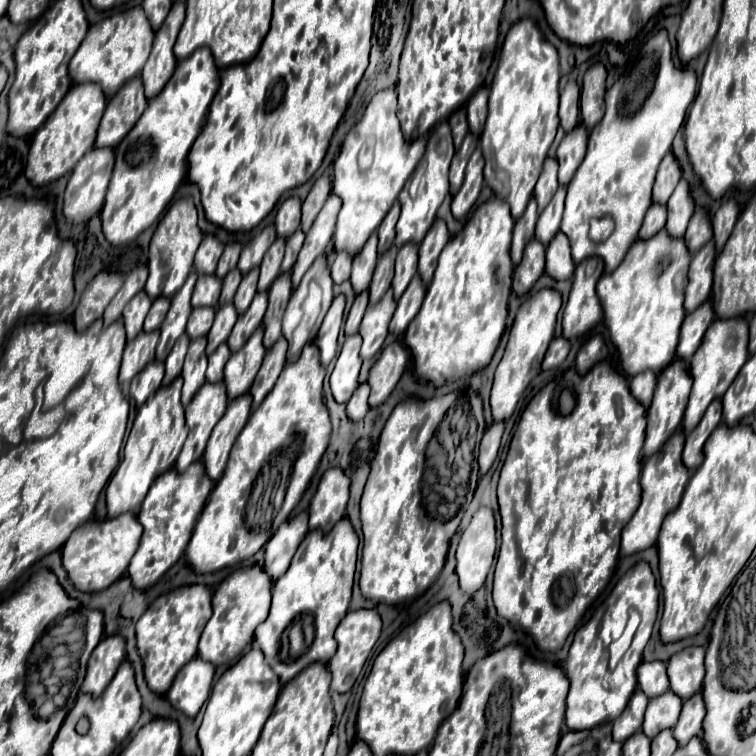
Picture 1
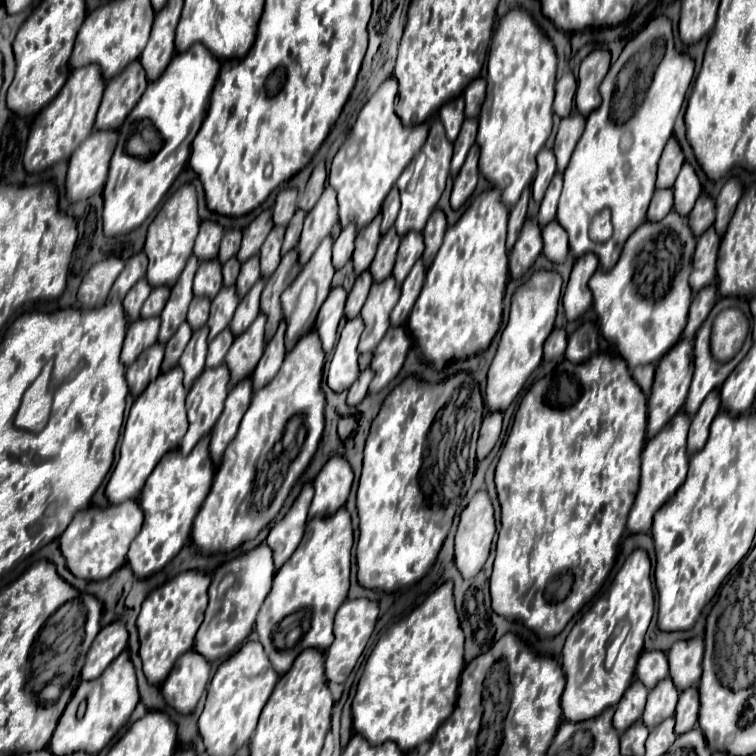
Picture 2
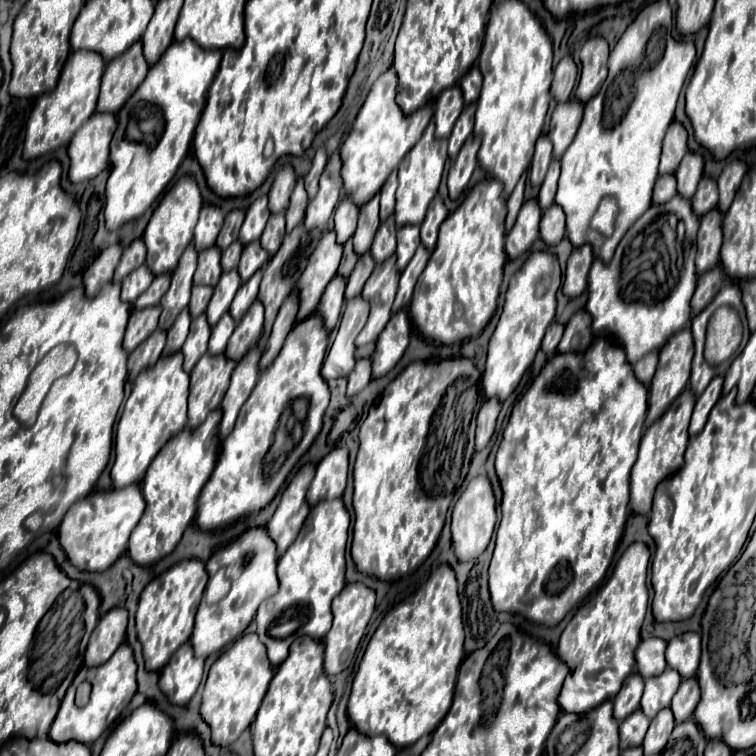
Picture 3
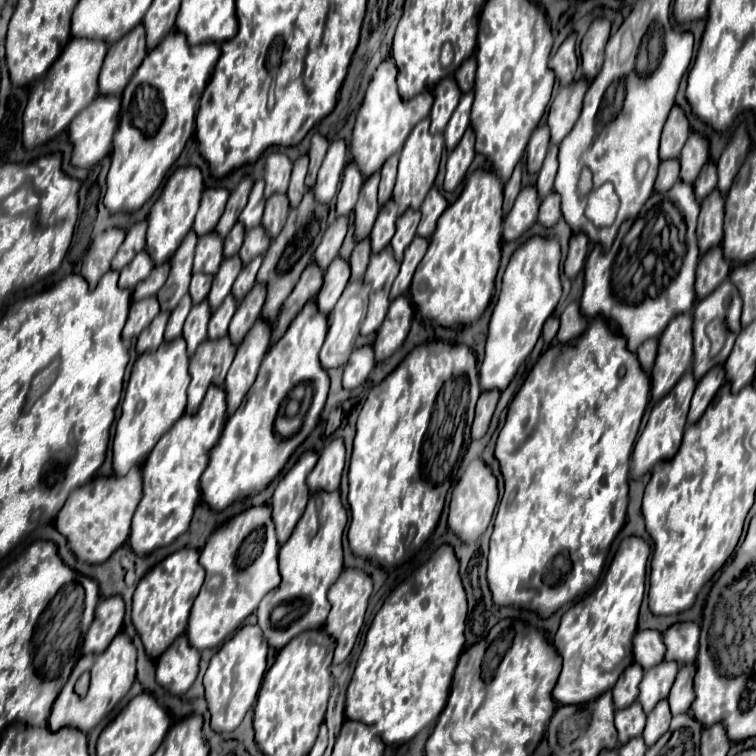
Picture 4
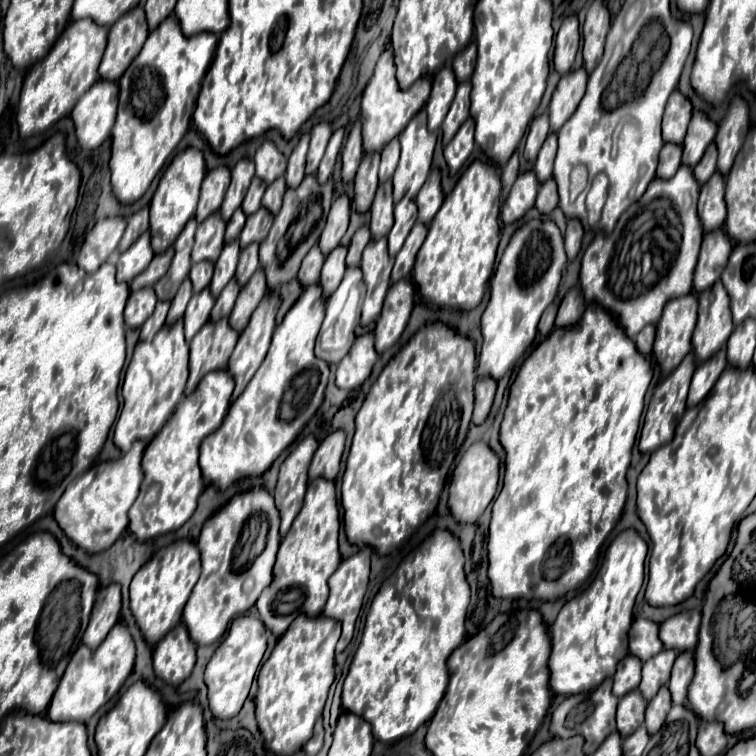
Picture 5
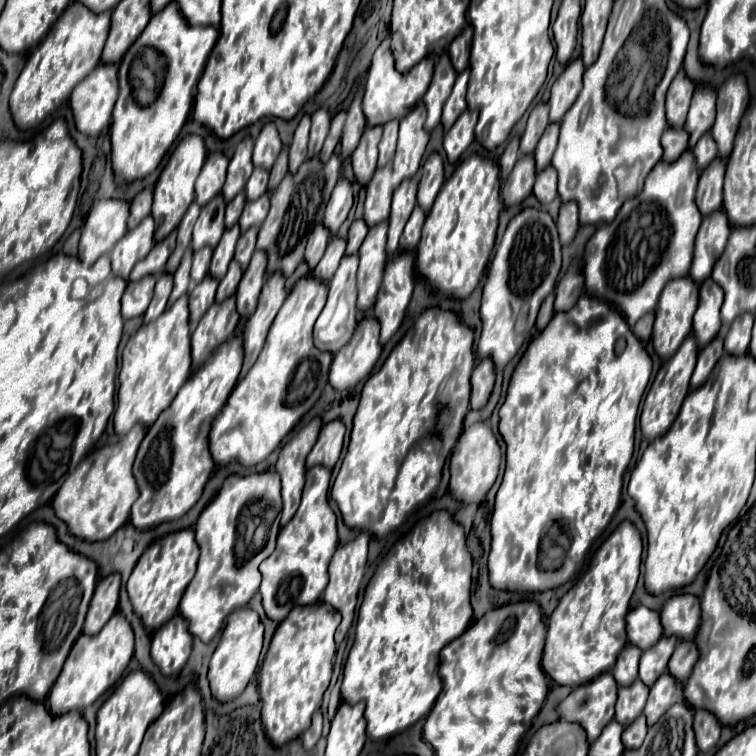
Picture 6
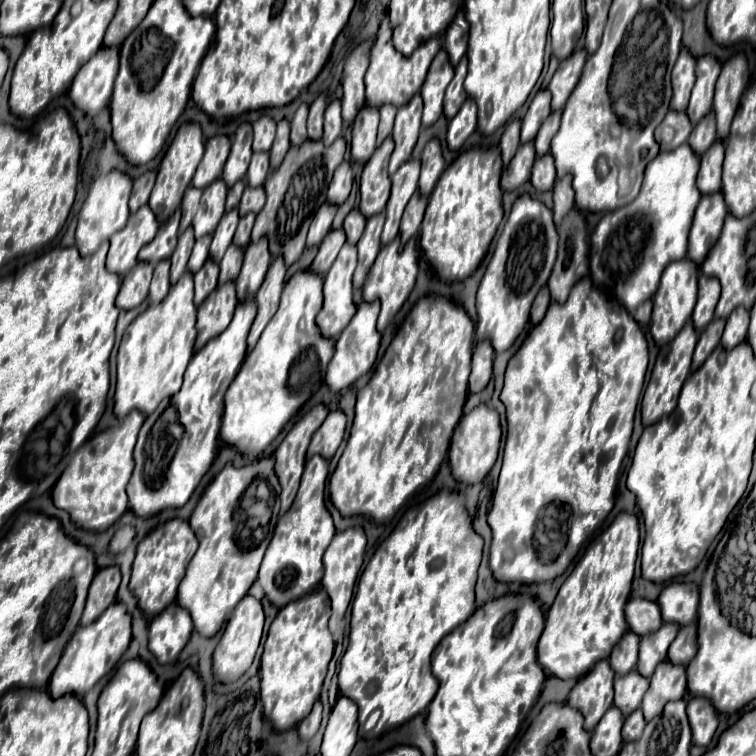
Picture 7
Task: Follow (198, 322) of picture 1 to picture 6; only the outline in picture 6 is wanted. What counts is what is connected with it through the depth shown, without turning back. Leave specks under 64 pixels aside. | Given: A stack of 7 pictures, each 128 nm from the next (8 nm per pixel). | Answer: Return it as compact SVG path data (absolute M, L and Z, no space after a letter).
M202 248L200 252L194 254L194 262L192 262L192 280L194 280L194 284L200 284L208 276L210 260L212 260L212 250L210 248Z

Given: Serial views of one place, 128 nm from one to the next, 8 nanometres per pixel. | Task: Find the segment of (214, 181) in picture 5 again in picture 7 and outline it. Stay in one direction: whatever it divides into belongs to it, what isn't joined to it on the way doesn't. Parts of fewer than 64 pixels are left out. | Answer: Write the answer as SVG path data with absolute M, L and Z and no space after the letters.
M214 136L212 140L208 140L204 158L200 162L200 168L196 170L192 186L204 190L214 180L218 180L222 176L222 168L226 164L228 154L230 154L230 140L226 136Z

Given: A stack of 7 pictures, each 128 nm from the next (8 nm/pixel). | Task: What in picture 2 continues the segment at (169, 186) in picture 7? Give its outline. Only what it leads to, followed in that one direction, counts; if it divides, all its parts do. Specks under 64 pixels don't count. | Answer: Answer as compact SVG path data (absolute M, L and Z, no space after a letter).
M186 184L166 200L166 204L160 208L158 216L154 218L154 222L148 228L144 252L150 260L146 280L152 288L156 288L156 286L172 288L176 284L176 280L180 278L180 272L184 270L184 266L192 254L198 228L200 228L200 218L198 218L198 210L196 210L196 190L192 184Z

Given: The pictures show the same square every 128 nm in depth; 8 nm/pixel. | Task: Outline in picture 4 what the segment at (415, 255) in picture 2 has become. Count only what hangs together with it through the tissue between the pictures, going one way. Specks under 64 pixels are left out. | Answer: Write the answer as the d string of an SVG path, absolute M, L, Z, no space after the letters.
M404 212L404 216L400 216L400 220L396 222L396 234L392 238L392 248L394 248L394 256L398 262L402 262L404 250L414 240L418 222L420 222L420 212Z

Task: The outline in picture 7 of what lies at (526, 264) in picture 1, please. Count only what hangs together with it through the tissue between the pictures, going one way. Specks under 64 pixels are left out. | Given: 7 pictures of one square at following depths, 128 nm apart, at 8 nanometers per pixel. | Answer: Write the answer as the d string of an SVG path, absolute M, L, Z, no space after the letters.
M532 142L522 144L520 152L516 152L516 156L512 158L512 164L508 164L508 168L502 174L502 180L500 180L502 190L512 192L518 186L522 186L524 182L528 182L532 166L534 166L534 160L536 160L534 144Z

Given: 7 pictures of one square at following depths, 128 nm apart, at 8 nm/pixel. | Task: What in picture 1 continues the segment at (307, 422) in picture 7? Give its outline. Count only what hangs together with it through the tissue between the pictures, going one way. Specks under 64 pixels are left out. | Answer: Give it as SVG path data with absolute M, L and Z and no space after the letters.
M308 512L298 514L290 522L284 522L278 532L272 536L272 540L266 544L266 558L262 568L270 576L272 582L276 582L290 566L290 560L304 540L308 532Z

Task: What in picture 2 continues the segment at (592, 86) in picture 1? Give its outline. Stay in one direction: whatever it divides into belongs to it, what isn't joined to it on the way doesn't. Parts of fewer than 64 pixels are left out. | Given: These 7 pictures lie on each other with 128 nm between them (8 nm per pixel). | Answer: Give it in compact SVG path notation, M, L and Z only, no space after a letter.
M594 50L588 54L580 64L578 74L578 92L576 92L576 110L582 116L588 116L594 112L600 104L600 84L610 68L610 52L608 50Z

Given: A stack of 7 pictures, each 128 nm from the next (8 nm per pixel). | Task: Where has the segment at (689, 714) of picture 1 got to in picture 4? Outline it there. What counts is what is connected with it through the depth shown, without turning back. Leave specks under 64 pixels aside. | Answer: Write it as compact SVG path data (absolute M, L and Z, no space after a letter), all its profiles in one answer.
M686 664L686 666L680 668L680 676L676 676L676 684L672 686L672 692L668 696L668 702L670 702L670 708L672 708L674 716L688 712L694 698L696 698L694 686L692 686L694 674L696 674L696 666Z

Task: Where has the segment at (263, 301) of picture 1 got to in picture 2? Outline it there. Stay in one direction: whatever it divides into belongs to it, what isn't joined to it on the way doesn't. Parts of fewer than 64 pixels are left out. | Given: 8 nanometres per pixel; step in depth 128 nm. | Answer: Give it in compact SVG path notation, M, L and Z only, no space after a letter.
M260 278L254 288L248 292L248 296L244 296L236 308L236 316L230 324L230 332L234 336L242 334L254 320L256 316L260 314L260 294L262 294L262 288L264 288L264 280Z

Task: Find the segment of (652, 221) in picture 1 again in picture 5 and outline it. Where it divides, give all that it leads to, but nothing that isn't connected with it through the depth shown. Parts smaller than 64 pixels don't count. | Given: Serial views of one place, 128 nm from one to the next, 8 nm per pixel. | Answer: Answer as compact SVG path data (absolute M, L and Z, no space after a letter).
M664 144L660 150L660 162L658 162L658 172L656 176L662 180L668 180L676 174L680 168L680 158L682 158L682 148L676 144Z

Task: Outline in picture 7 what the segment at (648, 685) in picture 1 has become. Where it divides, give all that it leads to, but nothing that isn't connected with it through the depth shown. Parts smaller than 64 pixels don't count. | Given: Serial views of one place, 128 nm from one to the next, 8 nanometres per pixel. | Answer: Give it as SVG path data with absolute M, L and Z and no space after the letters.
M632 598L626 604L626 622L628 628L638 636L648 636L662 626L660 608L656 602L644 598Z

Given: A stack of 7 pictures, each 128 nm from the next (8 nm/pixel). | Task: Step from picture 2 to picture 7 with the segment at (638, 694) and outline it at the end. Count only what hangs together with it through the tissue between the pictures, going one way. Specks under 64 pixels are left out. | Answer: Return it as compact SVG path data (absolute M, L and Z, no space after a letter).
M626 632L624 640L620 640L620 644L612 650L612 656L608 658L608 662L618 676L628 674L636 666L638 644L640 644L640 636L636 636L634 632Z

